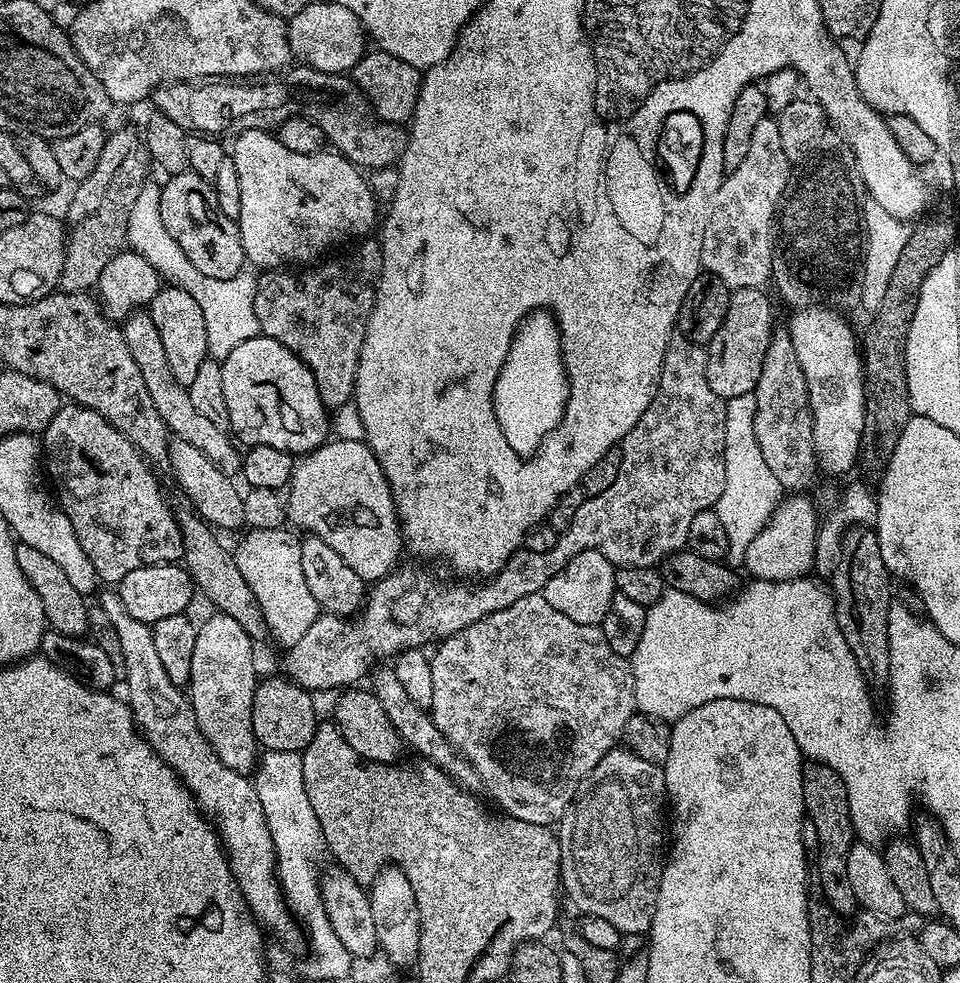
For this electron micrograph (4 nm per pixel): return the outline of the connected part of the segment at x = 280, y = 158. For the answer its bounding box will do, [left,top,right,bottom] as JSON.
[230,128,378,270]

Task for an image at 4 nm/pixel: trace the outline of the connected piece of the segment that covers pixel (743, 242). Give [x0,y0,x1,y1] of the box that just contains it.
[700,116,790,290]

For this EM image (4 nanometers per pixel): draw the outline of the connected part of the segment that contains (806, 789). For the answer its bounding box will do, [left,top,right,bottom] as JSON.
[802,762,858,917]

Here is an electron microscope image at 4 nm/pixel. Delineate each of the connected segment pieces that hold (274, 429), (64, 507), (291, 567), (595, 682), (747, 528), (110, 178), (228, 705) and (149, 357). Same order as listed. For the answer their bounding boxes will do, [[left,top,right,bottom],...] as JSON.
[[220,334,330,458],[42,403,183,586],[233,527,320,648],[430,592,637,825],[715,394,782,558],[59,128,150,292],[186,612,258,774],[122,310,242,477]]

